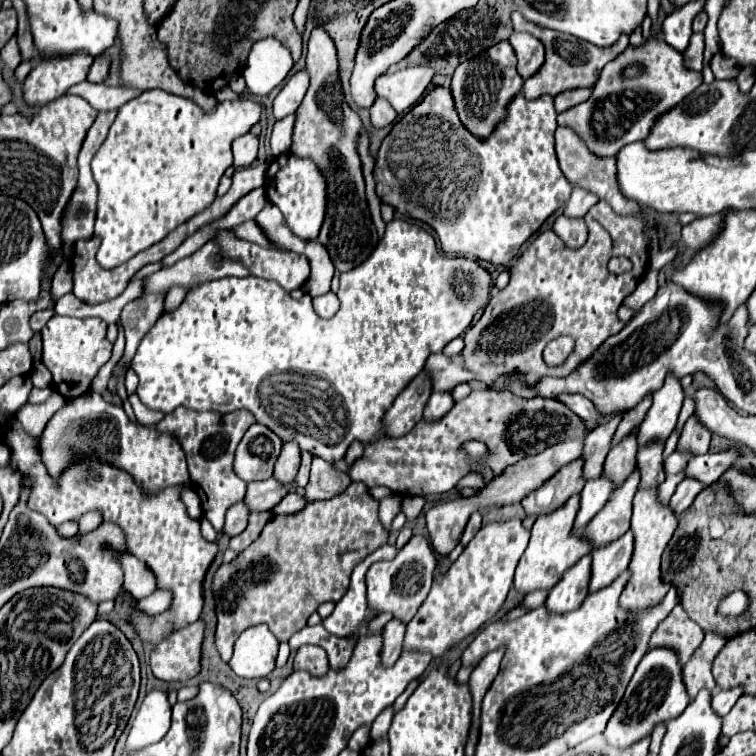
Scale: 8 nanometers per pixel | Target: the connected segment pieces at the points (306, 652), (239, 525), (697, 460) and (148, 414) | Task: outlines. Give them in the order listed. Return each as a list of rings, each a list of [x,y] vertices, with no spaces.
[[[302,646],[294,656],[294,670],[306,670],[316,676],[328,672],[328,656],[318,646]]]
[[[238,502],[234,504],[228,512],[226,512],[226,524],[224,524],[224,532],[228,536],[238,536],[240,532],[246,530],[248,526],[248,516],[250,516],[250,510],[244,502]]]
[[[730,448],[724,452],[706,452],[702,456],[694,456],[686,468],[686,476],[696,476],[696,480],[702,480],[706,486],[714,484],[728,468],[736,464],[740,456],[738,448]]]
[[[130,400],[130,404],[134,408],[134,414],[136,414],[138,424],[142,424],[142,426],[156,426],[164,418],[162,412],[154,412],[154,410],[146,408],[140,400]]]

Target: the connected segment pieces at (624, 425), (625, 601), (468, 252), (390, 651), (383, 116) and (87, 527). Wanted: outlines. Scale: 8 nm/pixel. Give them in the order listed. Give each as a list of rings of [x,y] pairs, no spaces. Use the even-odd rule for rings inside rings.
[[[652,394],[644,396],[644,400],[642,400],[640,404],[636,404],[636,408],[632,408],[632,410],[628,410],[628,412],[624,414],[624,418],[622,418],[622,422],[620,422],[620,426],[618,426],[616,434],[614,434],[612,444],[618,444],[618,440],[622,440],[634,426],[638,426],[638,424],[644,420],[644,416],[646,416],[650,404],[652,404]]]
[[[642,488],[636,492],[634,514],[632,514],[632,532],[634,532],[634,556],[630,562],[632,576],[620,596],[620,604],[624,608],[630,608],[630,610],[648,608],[652,604],[658,604],[666,596],[670,584],[664,584],[660,576],[660,560],[662,560],[662,552],[668,546],[676,526],[678,526],[678,518],[670,510],[670,506],[660,504],[658,488]]]
[[[436,86],[394,126],[394,138],[384,138],[374,166],[376,194],[394,210],[432,226],[444,254],[468,256],[510,268],[520,256],[520,246],[552,212],[568,202],[572,192],[572,186],[560,172],[552,148],[557,126],[552,96],[526,100],[518,94],[508,106],[508,116],[500,122],[496,132],[488,140],[476,140],[476,136],[460,124],[448,88]]]
[[[390,620],[384,626],[384,648],[382,648],[382,664],[384,666],[392,666],[400,652],[402,652],[402,642],[404,642],[404,632],[406,632],[406,624],[402,620]]]
[[[376,98],[376,102],[370,108],[370,120],[372,120],[372,126],[376,126],[376,128],[388,126],[396,116],[398,116],[396,110],[384,98]]]
[[[88,512],[80,518],[80,532],[92,532],[98,524],[102,522],[102,514],[100,512]]]

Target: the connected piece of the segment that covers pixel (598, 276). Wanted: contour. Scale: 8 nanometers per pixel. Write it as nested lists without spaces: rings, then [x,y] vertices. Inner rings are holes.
[[[600,200],[596,206],[592,206],[588,210],[586,222],[588,222],[590,236],[588,236],[586,244],[582,248],[576,248],[576,250],[568,248],[554,234],[554,230],[546,230],[546,232],[536,236],[536,240],[526,248],[526,252],[512,266],[512,276],[510,276],[508,286],[504,290],[500,290],[498,296],[496,294],[492,296],[492,300],[488,302],[484,314],[480,316],[480,320],[474,322],[468,328],[468,332],[464,334],[464,350],[460,354],[456,354],[456,356],[432,354],[428,358],[424,370],[432,372],[434,390],[452,390],[456,384],[470,382],[470,380],[480,380],[488,388],[492,388],[494,382],[500,376],[504,378],[504,376],[510,376],[510,374],[518,372],[520,376],[524,376],[524,380],[510,378],[506,388],[514,396],[530,398],[530,396],[536,396],[536,392],[530,390],[536,384],[536,380],[542,380],[544,376],[552,376],[552,378],[570,376],[572,372],[576,372],[576,368],[580,364],[584,364],[592,356],[592,352],[596,352],[606,342],[608,336],[618,334],[626,326],[618,318],[618,308],[624,302],[624,298],[634,292],[636,284],[646,274],[650,250],[648,250],[648,238],[646,238],[644,232],[650,226],[654,226],[654,218],[648,216],[646,212],[638,212],[636,216],[620,216],[610,208],[610,204],[606,200]],[[619,256],[626,257],[632,262],[632,270],[626,272],[626,274],[620,274],[620,276],[612,274],[608,270],[608,260]],[[558,336],[574,338],[576,340],[576,348],[574,348],[572,356],[562,366],[550,368],[542,360],[542,350],[550,340],[554,340]]]

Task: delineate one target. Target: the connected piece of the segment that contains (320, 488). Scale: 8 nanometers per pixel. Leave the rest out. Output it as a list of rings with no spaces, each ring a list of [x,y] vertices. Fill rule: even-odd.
[[[314,456],[310,482],[306,486],[306,500],[310,500],[310,502],[330,500],[330,498],[342,494],[350,482],[352,480],[346,472],[340,472],[330,462],[322,460],[320,456]]]

